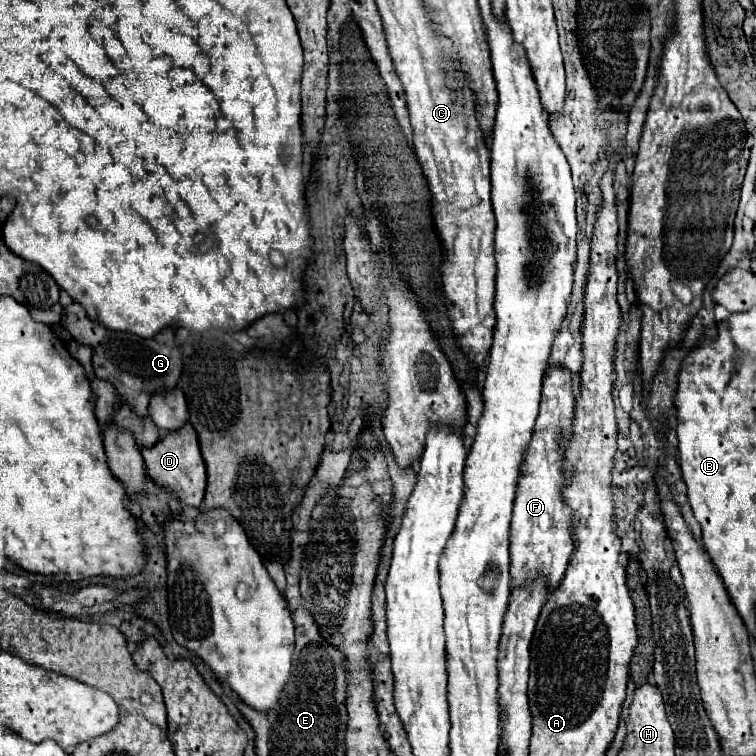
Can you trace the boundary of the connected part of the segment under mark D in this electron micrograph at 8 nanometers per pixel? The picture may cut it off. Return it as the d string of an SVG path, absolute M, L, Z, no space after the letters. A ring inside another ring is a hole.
M189 422L181 426L179 430L167 432L161 440L157 440L151 448L143 448L143 460L147 474L161 486L167 486L175 490L179 500L187 506L199 506L205 496L205 486L207 486L207 474L205 474L205 460L199 450L197 442L197 432Z

